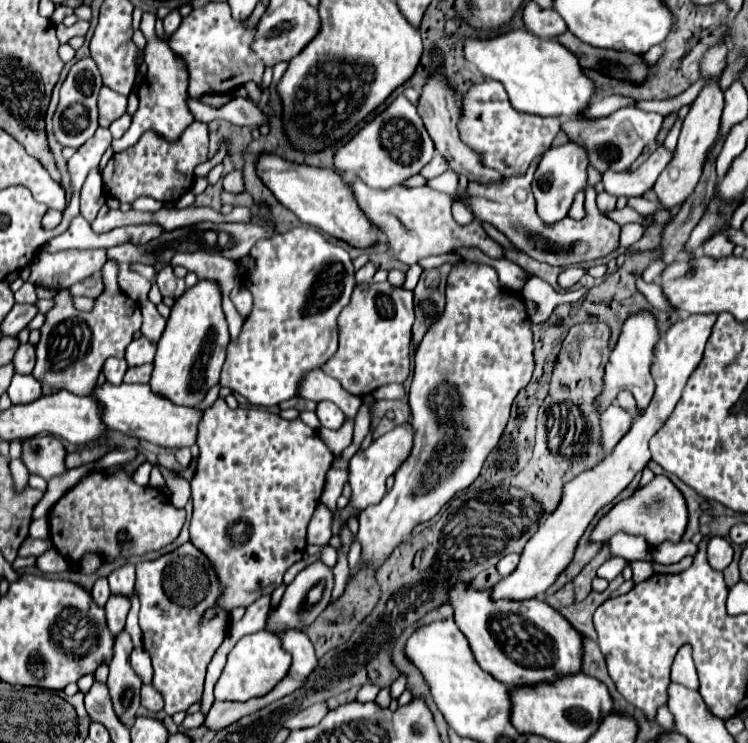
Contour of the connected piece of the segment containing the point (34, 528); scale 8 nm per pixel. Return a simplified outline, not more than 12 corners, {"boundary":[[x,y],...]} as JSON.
{"boundary":[[48,519],[32,521],[30,537],[48,539]]}

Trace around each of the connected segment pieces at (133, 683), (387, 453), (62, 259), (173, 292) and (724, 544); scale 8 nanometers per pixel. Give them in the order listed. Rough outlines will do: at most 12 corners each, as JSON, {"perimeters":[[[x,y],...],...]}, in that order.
{"perimeters":[[[116,637],[106,683],[114,711],[130,727],[142,679],[130,665],[132,639]],[[396,425],[350,459],[350,505],[386,495],[412,451],[414,427]],[[104,249],[38,253],[30,283],[68,289],[106,263]],[[170,265],[156,275],[162,297],[178,299],[186,287]],[[724,537],[708,543],[708,561],[714,569],[732,563],[732,545]]]}

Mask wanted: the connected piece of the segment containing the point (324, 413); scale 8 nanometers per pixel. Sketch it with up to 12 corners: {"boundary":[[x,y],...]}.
{"boundary":[[318,403],[320,425],[338,429],[346,419],[334,403]]}

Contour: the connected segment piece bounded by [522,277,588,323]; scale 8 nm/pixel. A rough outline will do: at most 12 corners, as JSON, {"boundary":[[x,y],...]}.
{"boundary":[[538,277],[528,279],[522,289],[524,299],[538,305],[530,317],[542,323],[556,305],[574,303],[588,293],[558,293]]}

